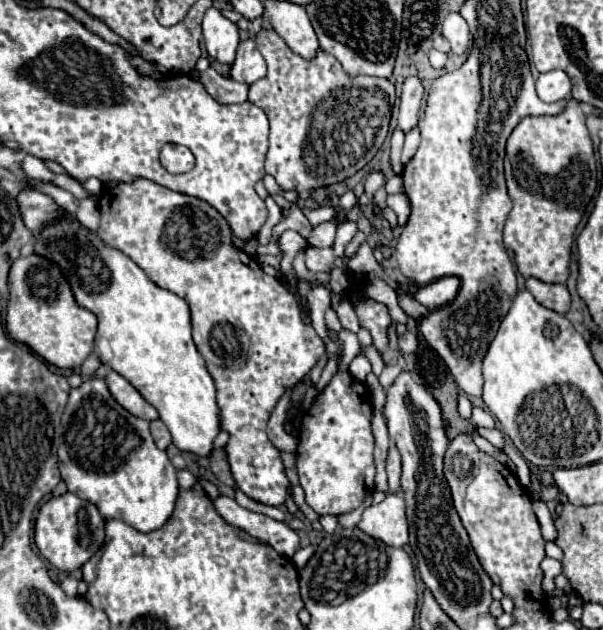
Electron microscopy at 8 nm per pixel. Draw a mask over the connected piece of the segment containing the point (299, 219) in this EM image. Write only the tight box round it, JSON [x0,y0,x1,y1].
[270,207,313,243]

